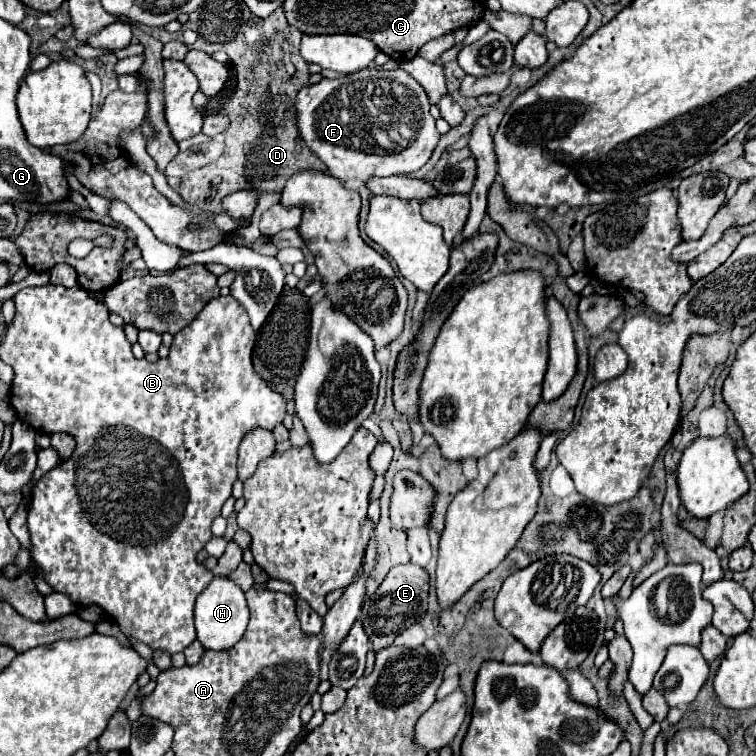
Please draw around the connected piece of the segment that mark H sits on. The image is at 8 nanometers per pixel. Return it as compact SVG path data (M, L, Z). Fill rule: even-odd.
M214 577L202 595L196 599L194 609L194 625L196 639L208 651L226 651L238 643L248 625L248 605L244 599L244 591L228 577Z

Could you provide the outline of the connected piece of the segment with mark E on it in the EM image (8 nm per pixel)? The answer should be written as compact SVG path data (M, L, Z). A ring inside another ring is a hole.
M414 563L392 567L390 573L386 575L386 579L382 581L382 585L376 589L376 593L362 605L360 619L372 641L374 653L392 645L394 639L406 627L416 625L422 619L422 615L426 613L426 607L428 607L428 573Z

